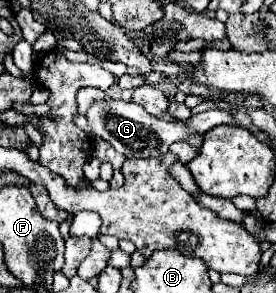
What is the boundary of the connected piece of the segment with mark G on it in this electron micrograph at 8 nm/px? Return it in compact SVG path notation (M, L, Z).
M113 98L105 100L105 112L87 112L87 120L91 122L91 128L93 128L89 136L93 136L93 138L99 136L99 138L107 140L125 158L163 156L163 154L167 154L169 146L177 140L187 140L193 134L205 134L211 128L221 126L221 124L237 124L235 118L229 112L221 110L221 108L201 112L197 116L191 116L185 122L167 122L163 118L151 116L149 112L145 112L145 108L141 108L133 102L113 100Z

